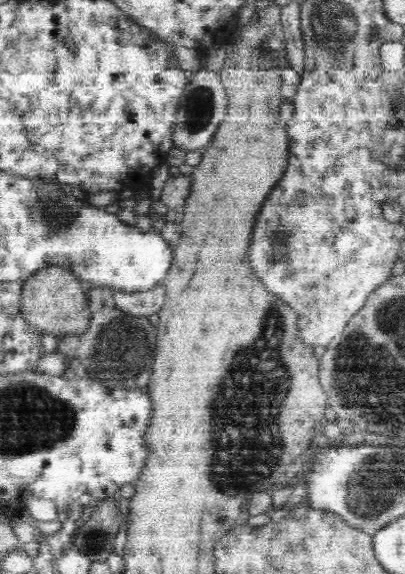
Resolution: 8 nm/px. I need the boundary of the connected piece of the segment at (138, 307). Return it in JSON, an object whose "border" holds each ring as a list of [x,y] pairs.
{"border":[[[163,283],[155,285],[152,289],[140,291],[112,292],[112,307],[132,315],[152,315],[159,312],[165,302],[166,288]]]}

